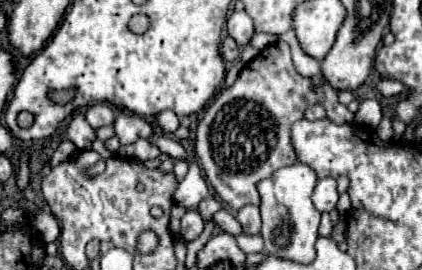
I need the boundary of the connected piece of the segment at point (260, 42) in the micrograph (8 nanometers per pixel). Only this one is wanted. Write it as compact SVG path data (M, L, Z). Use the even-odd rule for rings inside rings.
M256 33L256 35L250 39L250 43L248 43L248 45L256 47L258 51L262 51L264 47L272 45L274 41L276 41L276 37L274 37L274 35L270 35L270 33Z

